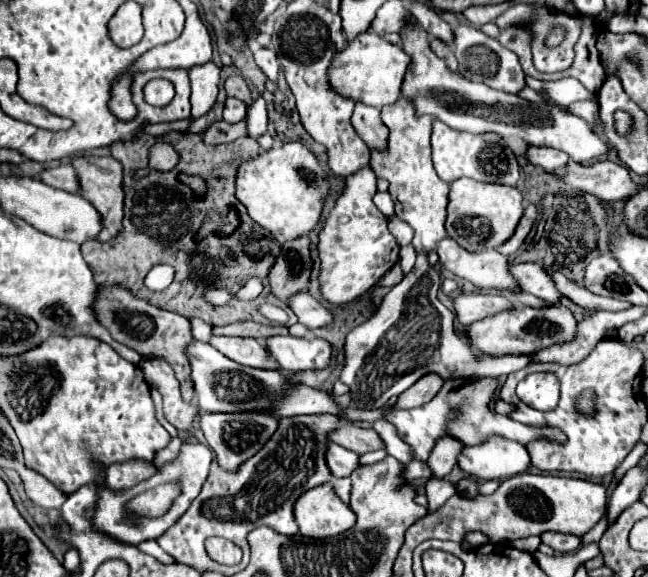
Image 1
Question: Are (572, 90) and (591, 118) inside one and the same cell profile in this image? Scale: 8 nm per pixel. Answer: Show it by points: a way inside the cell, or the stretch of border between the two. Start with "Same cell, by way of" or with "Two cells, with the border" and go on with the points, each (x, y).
Two cells, with the border (567, 109), (569, 105), (572, 105), (577, 101), (592, 100)

